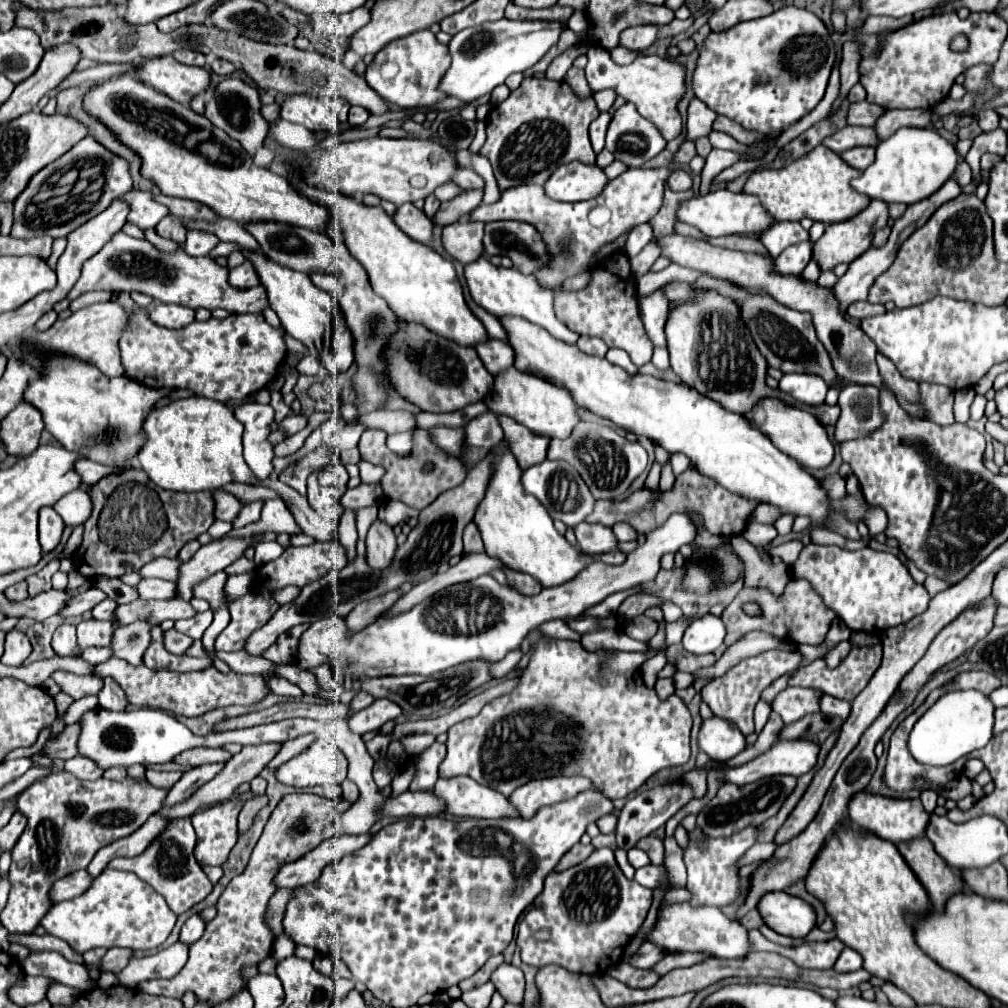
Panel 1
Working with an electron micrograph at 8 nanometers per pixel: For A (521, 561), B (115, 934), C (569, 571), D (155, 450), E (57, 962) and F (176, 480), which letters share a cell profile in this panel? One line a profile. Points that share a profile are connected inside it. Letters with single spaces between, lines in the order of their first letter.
A C
B
D F
E

